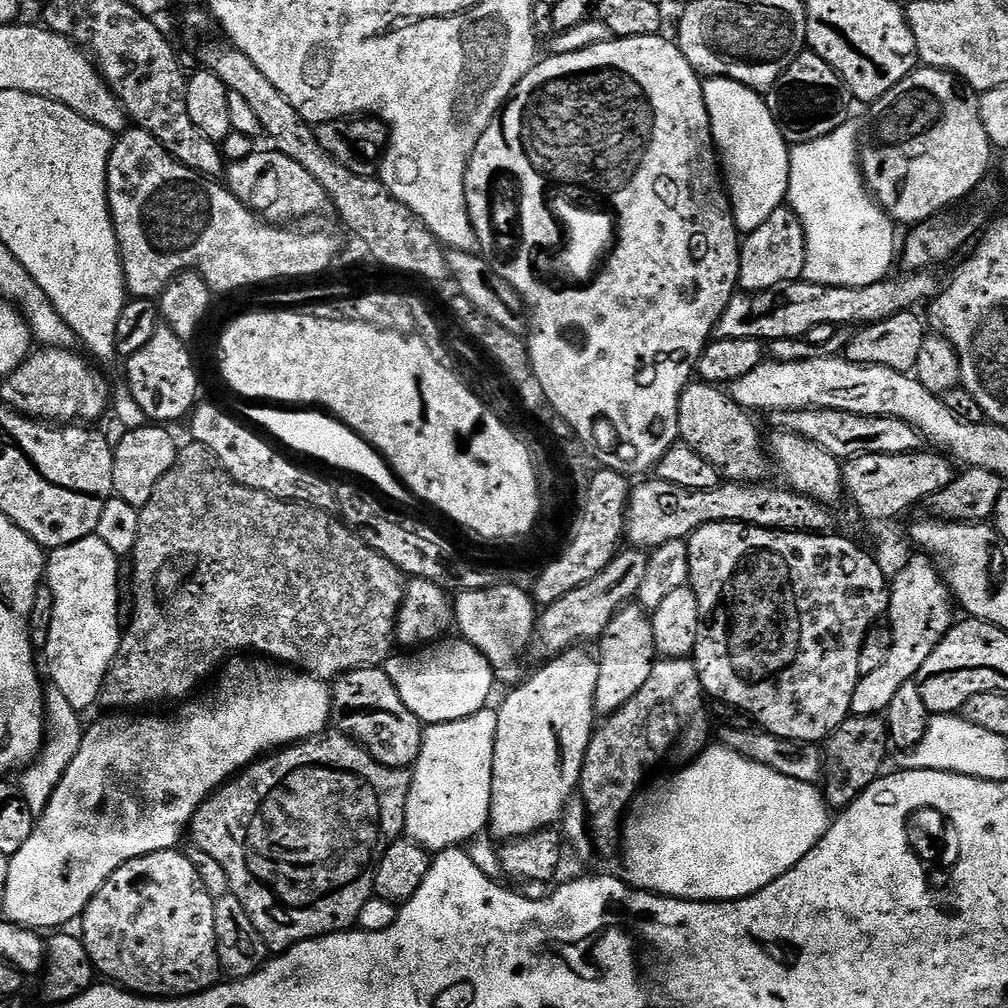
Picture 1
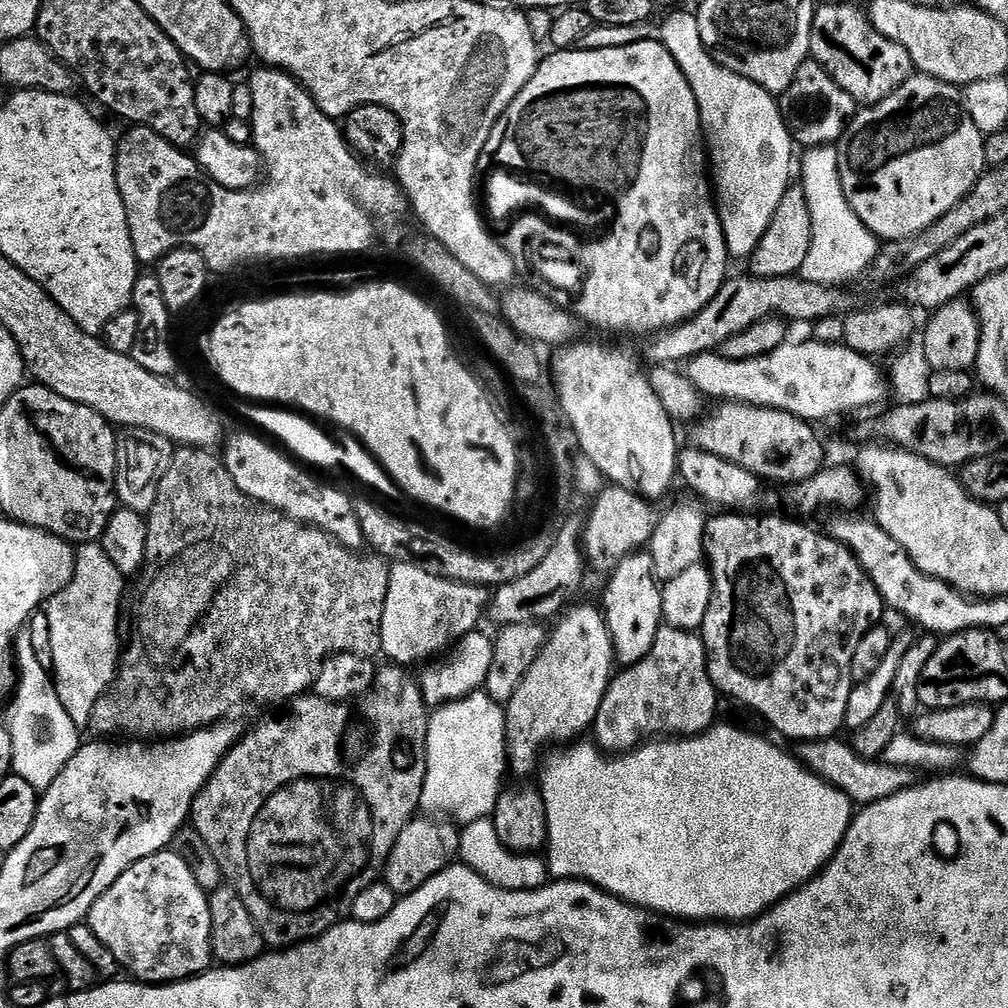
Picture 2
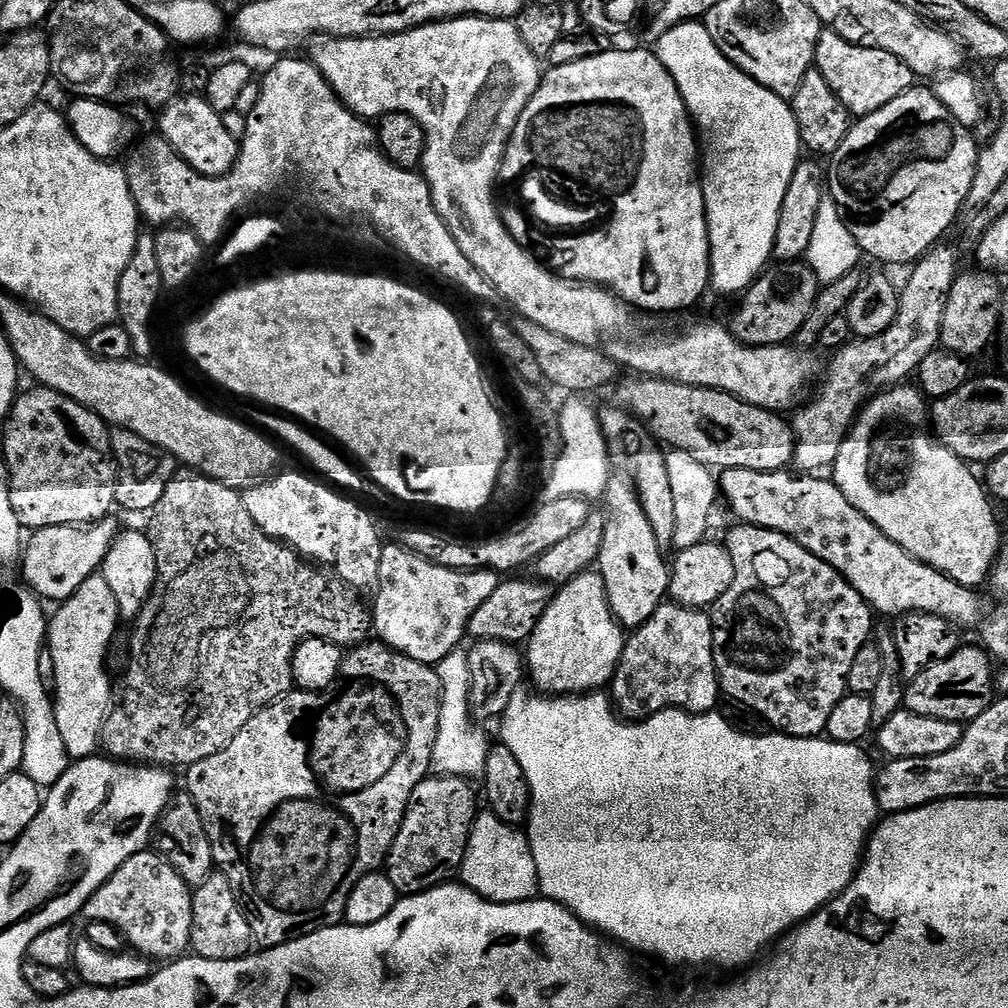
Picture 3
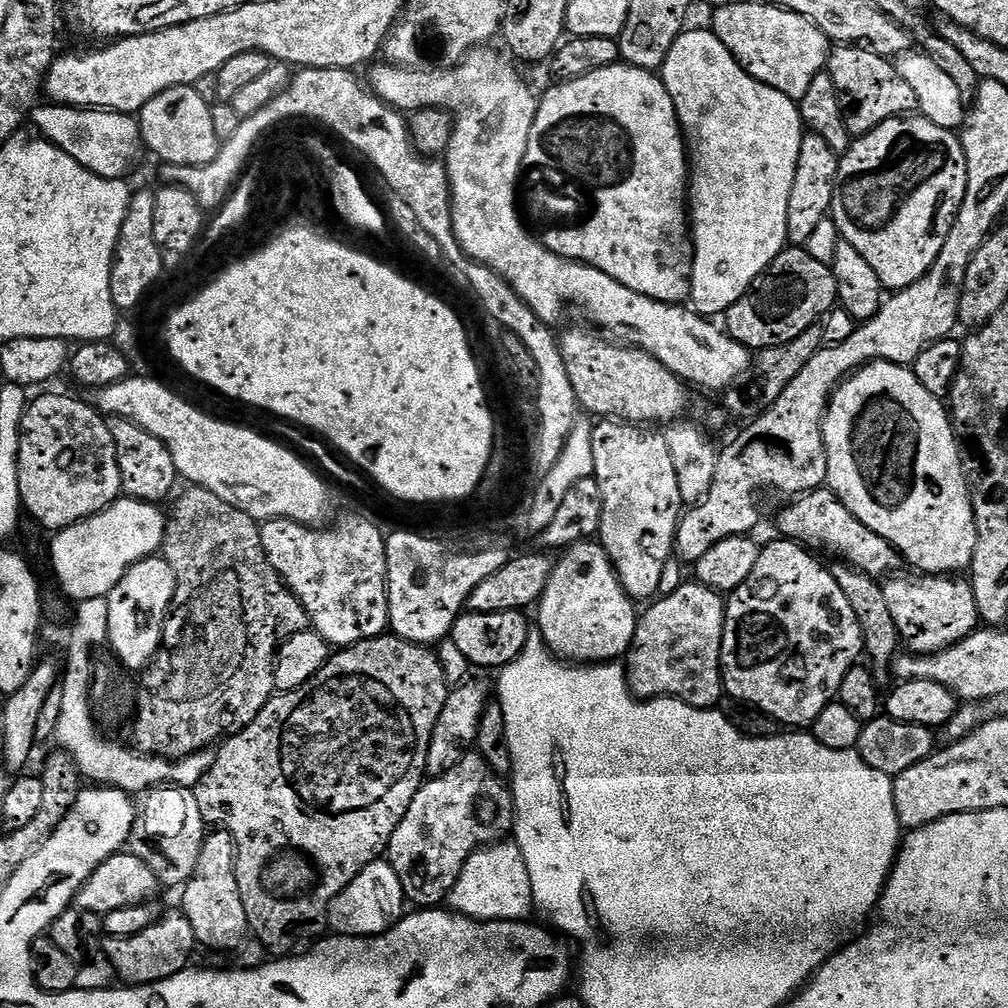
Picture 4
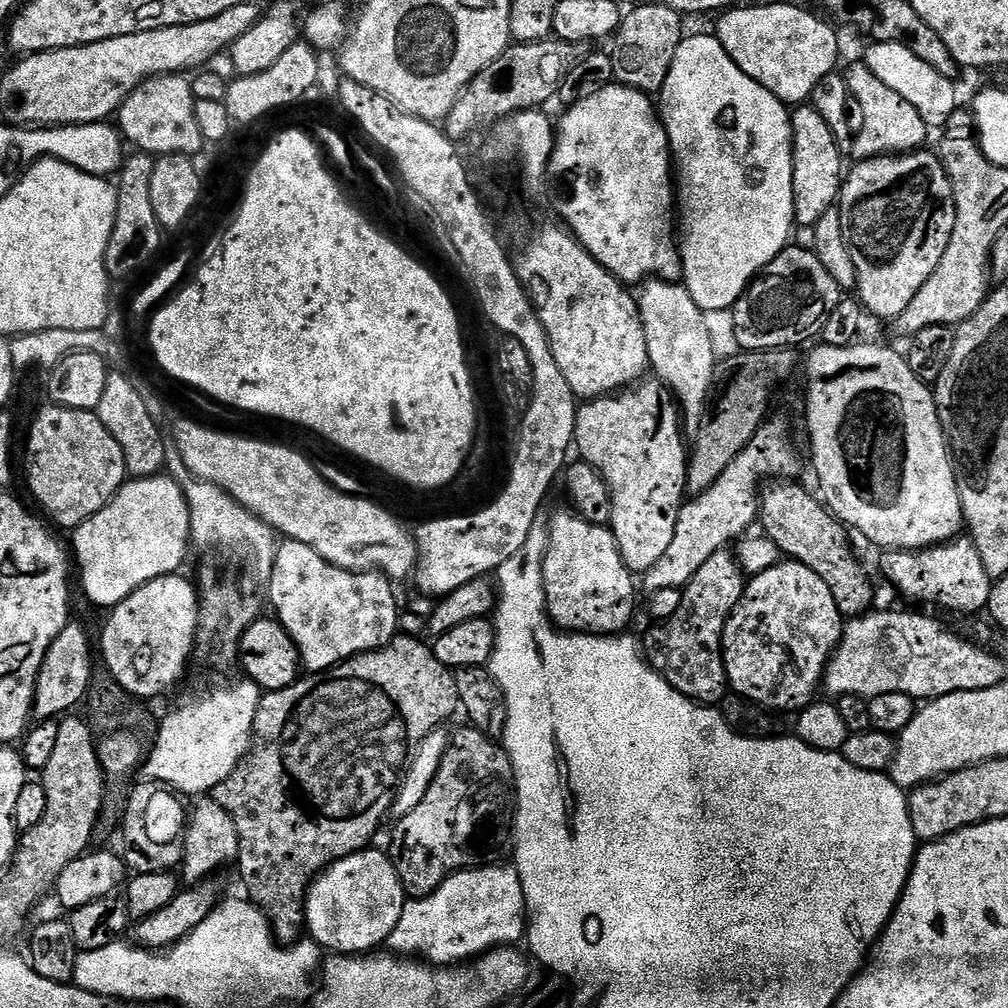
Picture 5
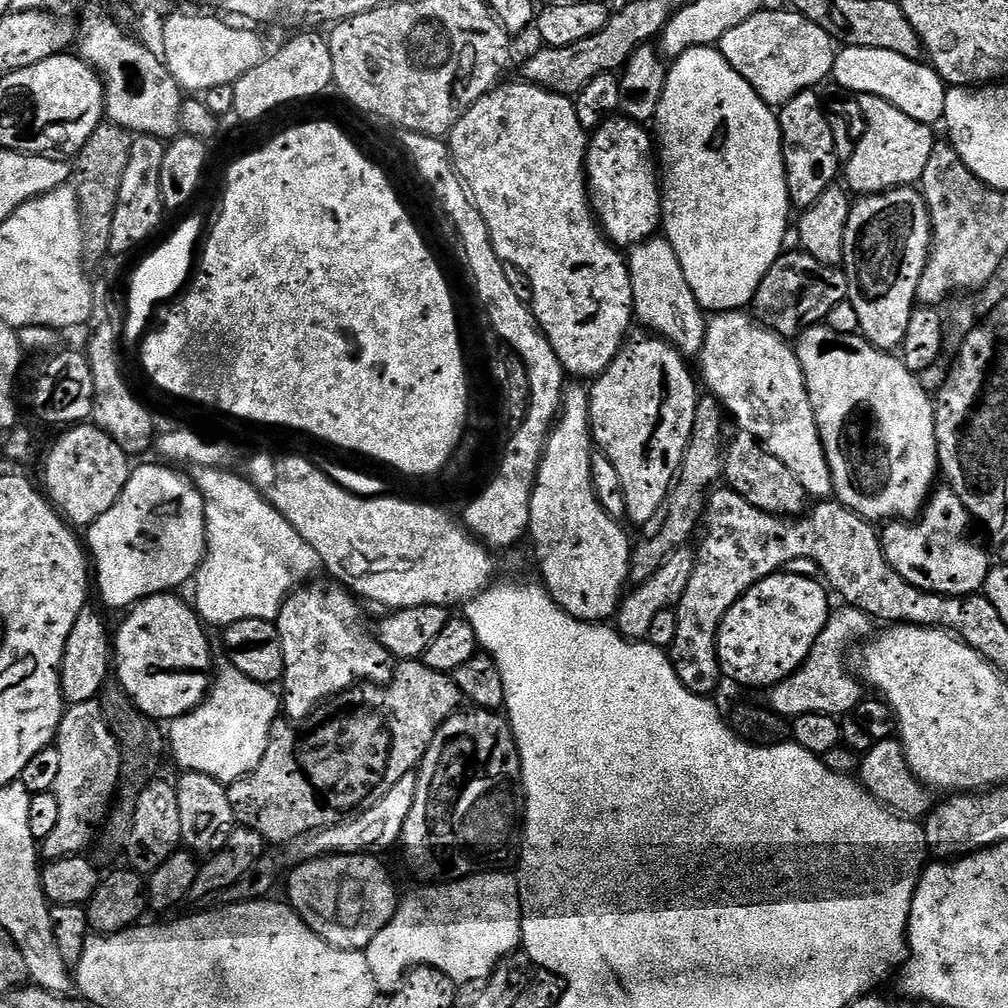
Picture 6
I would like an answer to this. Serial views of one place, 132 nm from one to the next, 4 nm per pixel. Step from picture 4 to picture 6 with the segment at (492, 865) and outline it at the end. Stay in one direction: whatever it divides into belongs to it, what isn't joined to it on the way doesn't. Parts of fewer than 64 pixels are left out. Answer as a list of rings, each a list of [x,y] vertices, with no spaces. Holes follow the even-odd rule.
[[[504,870],[480,872],[464,880],[440,882],[435,886],[424,886],[421,892],[412,892],[396,905],[396,912],[378,930],[374,942],[363,949],[366,962],[374,974],[374,982],[381,993],[395,992],[404,975],[418,966],[431,966],[442,970],[458,986],[476,984],[488,979],[500,961],[521,947],[520,943],[520,885],[515,875],[507,876]]]

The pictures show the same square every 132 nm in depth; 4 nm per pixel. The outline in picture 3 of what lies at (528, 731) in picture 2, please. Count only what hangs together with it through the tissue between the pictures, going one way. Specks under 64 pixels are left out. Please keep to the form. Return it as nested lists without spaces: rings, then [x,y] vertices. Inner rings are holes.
[[[589,570],[563,585],[553,595],[546,614],[542,614],[538,626],[526,641],[526,672],[530,680],[540,687],[537,689],[544,694],[574,696],[595,692],[611,685],[612,675],[616,672],[625,643],[626,632],[620,627],[612,614],[611,606],[608,605],[604,580],[599,571]]]

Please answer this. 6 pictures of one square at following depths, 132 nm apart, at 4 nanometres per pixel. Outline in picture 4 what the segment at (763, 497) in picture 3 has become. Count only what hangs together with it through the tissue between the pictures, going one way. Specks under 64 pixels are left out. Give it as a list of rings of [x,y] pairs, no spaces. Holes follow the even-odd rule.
[[[831,490],[806,492],[788,502],[780,512],[779,535],[812,550],[832,548],[836,558],[845,564],[851,564],[860,572],[865,572],[867,576],[884,578],[901,571],[902,557],[893,544],[874,534],[870,526],[858,522],[858,518],[854,518],[854,514],[846,510],[844,503]]]

